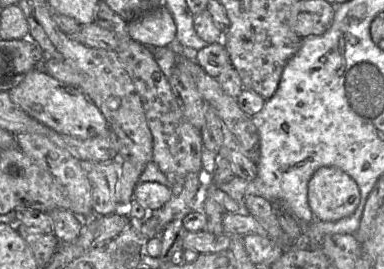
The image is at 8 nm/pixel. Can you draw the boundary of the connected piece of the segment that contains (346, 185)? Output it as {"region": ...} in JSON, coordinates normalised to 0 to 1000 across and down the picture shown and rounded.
{"region":[[[870,617],[826,628],[802,680],[802,755],[823,818],[865,825],[911,803],[938,751],[930,680]]]}

